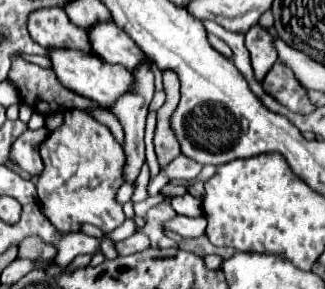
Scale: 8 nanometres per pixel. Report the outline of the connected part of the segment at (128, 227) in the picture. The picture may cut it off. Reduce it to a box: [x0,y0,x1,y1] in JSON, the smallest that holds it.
[106,218,136,242]

